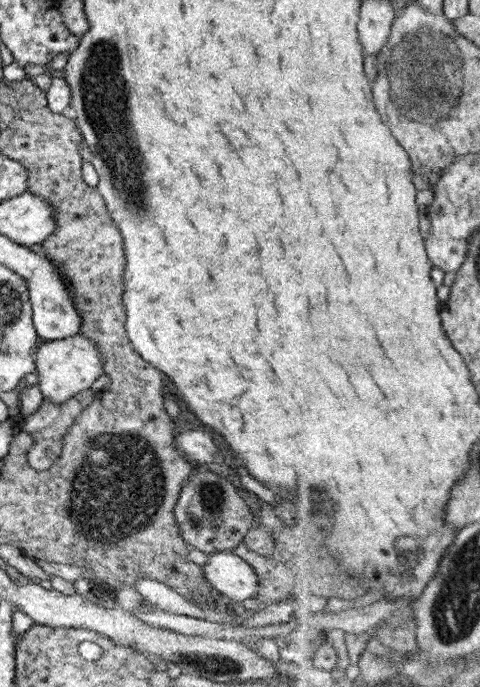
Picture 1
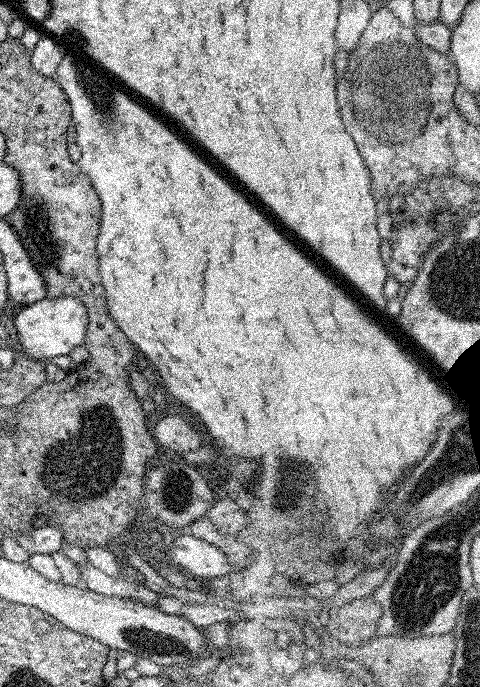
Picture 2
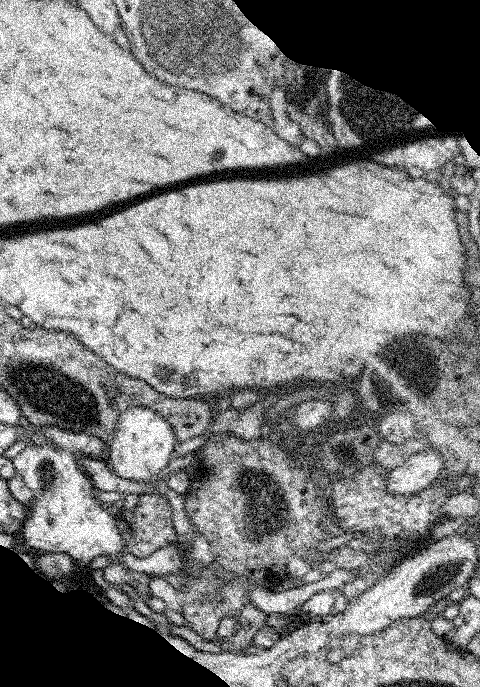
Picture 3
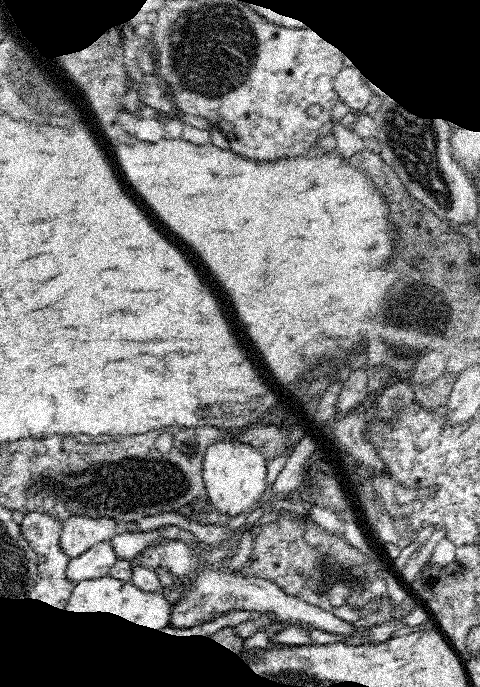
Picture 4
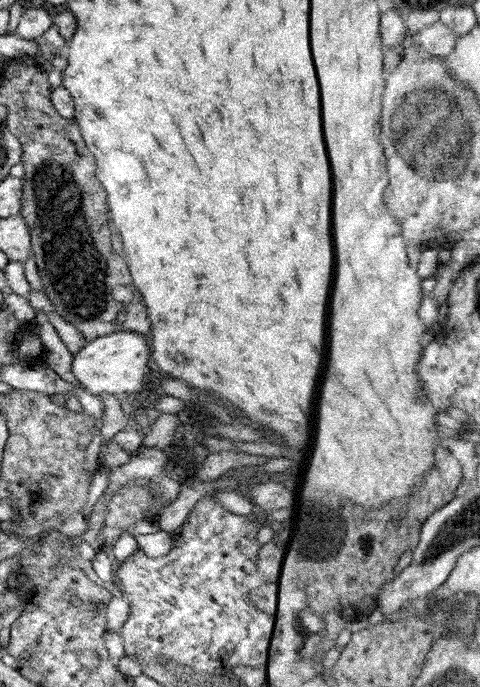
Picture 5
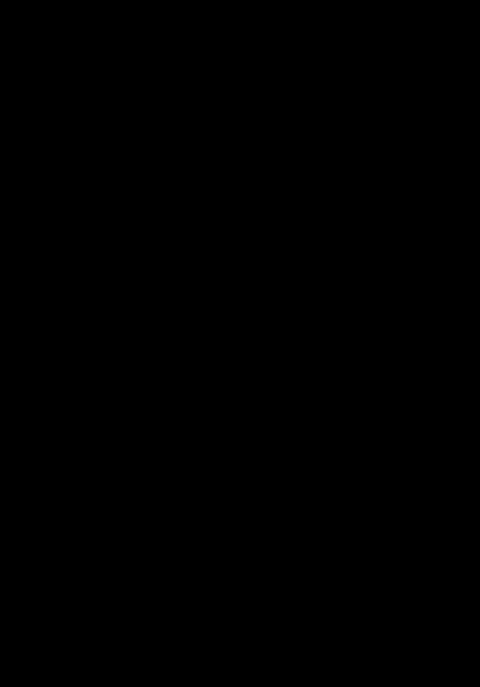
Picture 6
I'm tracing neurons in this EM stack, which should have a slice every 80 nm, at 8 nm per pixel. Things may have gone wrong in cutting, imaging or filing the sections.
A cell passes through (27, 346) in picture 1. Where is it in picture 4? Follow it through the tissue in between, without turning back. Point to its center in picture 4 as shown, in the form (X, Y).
(205, 593)

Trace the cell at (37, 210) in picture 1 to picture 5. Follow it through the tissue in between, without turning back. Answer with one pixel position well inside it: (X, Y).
(11, 236)

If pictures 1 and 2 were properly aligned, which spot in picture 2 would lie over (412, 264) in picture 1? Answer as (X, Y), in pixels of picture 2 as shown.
(365, 279)

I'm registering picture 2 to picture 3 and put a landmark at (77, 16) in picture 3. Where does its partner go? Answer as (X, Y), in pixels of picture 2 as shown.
(336, 1)

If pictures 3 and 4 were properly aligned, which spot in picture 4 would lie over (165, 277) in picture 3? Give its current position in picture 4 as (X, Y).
(187, 329)

